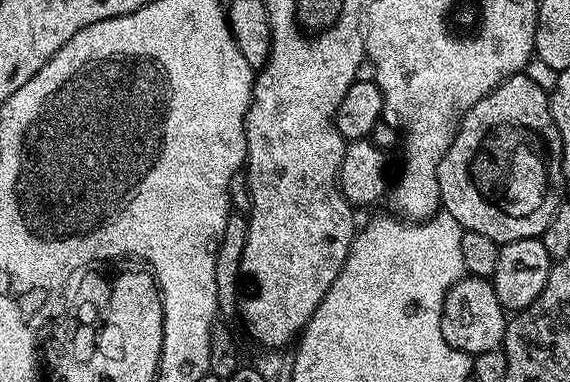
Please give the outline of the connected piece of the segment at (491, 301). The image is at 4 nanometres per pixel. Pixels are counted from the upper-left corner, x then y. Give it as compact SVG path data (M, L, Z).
M465 275L446 294L442 310L442 334L450 346L471 357L477 356L503 345L505 327L506 310L498 302L498 294L492 288L491 279Z

